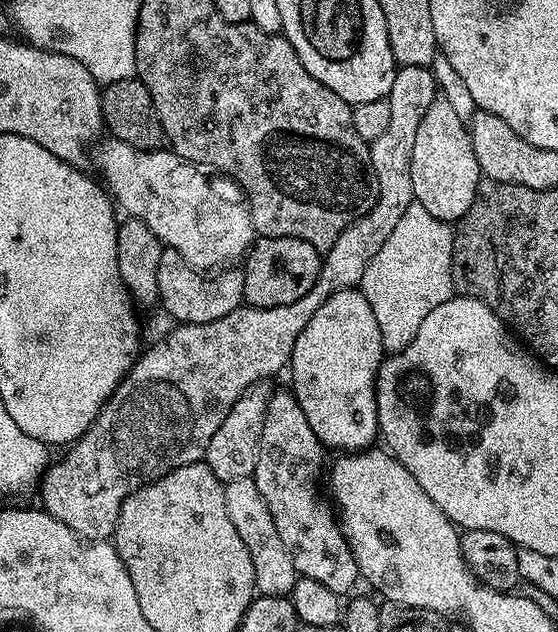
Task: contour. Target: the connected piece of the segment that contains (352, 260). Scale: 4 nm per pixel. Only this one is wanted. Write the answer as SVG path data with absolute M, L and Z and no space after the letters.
M399 66L394 79L394 87L388 92L390 103L390 124L386 126L383 135L371 142L372 166L376 172L376 181L380 184L380 194L374 207L364 217L359 217L323 254L320 263L320 274L302 299L289 305L273 309L253 309L241 307L230 311L230 315L222 315L222 319L214 319L214 323L201 325L177 324L161 341L145 348L137 356L132 365L132 372L120 380L120 385L108 398L104 408L100 410L92 426L80 436L67 450L68 453L60 462L49 464L43 474L44 486L40 489L40 497L44 512L54 519L66 523L70 531L88 543L104 543L115 534L116 520L120 508L134 490L141 485L169 473L172 469L186 467L195 461L204 461L204 453L210 447L210 439L214 439L214 431L222 427L222 419L230 415L234 403L238 403L241 395L251 385L261 384L264 377L272 377L280 368L287 366L292 359L294 343L298 343L298 335L302 335L302 327L310 323L310 318L330 295L338 295L338 291L346 291L359 286L366 267L370 267L370 259L378 255L382 243L390 239L390 231L394 231L398 219L402 219L402 211L414 203L412 196L412 180L410 179L410 155L414 151L414 135L418 135L418 123L422 123L422 115L430 111L430 103L438 96L438 86L431 68Z

